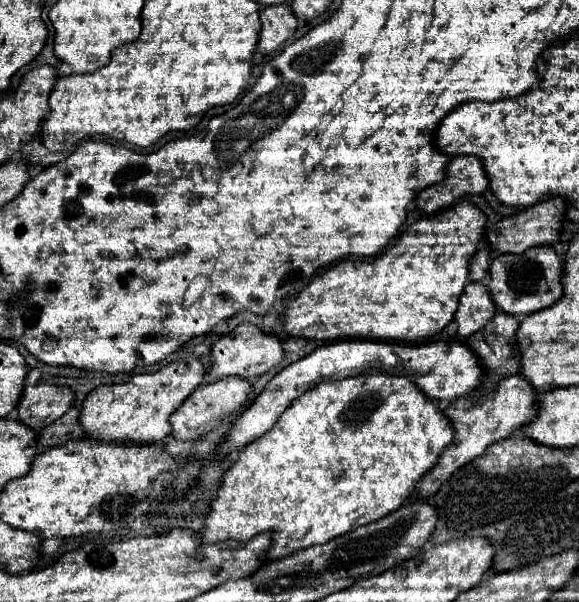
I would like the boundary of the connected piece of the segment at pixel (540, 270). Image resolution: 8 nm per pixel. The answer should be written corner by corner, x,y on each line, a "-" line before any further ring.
532,247
520,255
498,255
490,267
490,297
496,309
512,315
530,315
552,303
562,295
562,257
552,247

